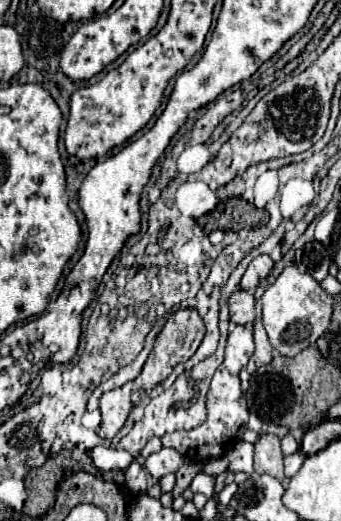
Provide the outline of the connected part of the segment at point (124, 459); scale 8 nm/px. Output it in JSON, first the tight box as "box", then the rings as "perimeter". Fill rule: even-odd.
{"box":[91,446,133,470],"perimeter":[[[97,446],[91,450],[91,458],[99,470],[127,470],[133,462],[133,456],[127,450]]]}

